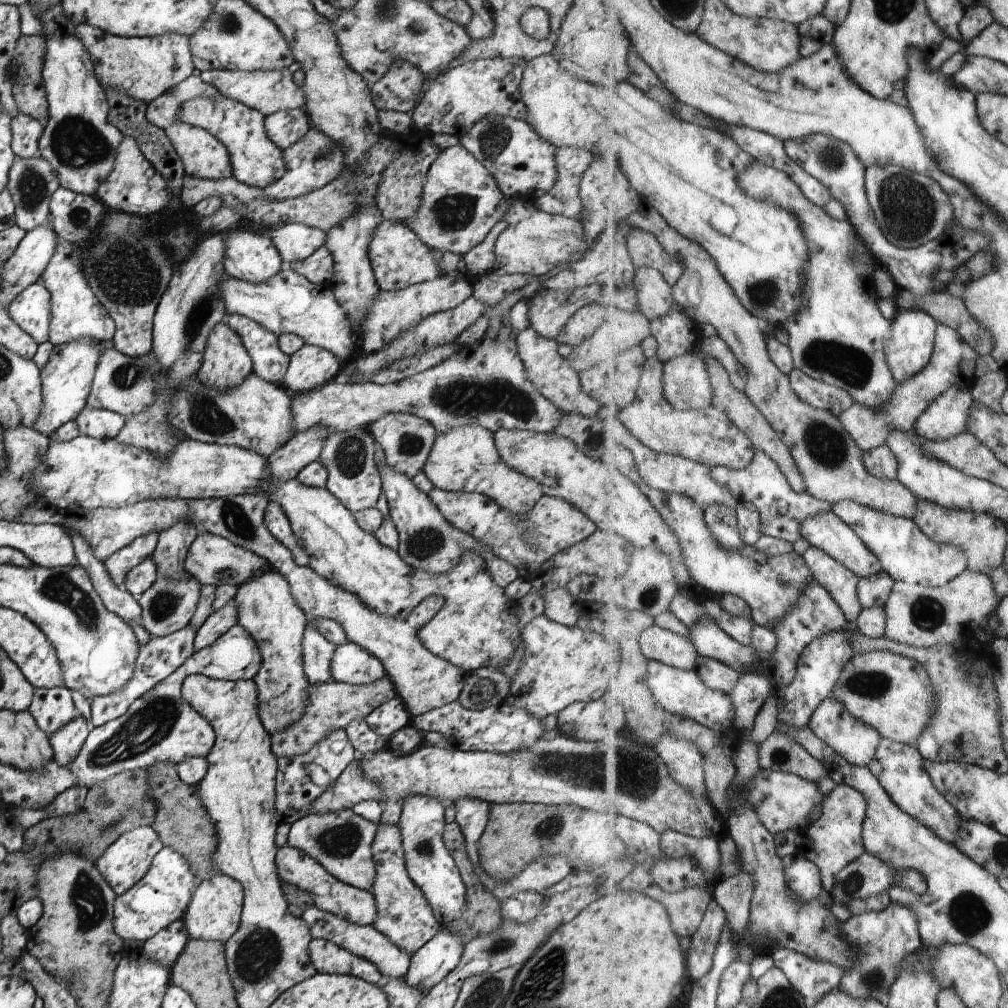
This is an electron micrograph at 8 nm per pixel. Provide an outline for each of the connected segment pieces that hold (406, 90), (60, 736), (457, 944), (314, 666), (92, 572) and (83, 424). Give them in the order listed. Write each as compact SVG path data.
M393 59L383 77L370 87L373 103L378 110L410 114L420 100L424 80L426 76L416 66Z
M81 714L61 726L49 736L54 753L53 758L59 765L71 763L82 748L88 736L88 722Z
M440 929L424 946L411 956L404 980L408 986L426 994L442 982L458 966L463 955L462 934L454 935L448 929Z
M308 622L301 640L303 667L310 685L323 685L330 682L330 663L337 646L319 633L313 623Z
M68 531L75 552L75 563L88 571L94 590L99 594L104 606L114 614L117 614L124 622L141 622L141 606L138 598L128 591L121 589L112 582L106 567L102 561L96 558L91 546L85 538L76 531Z
M84 406L74 422L82 435L97 439L112 439L121 431L127 419L108 409L89 409Z

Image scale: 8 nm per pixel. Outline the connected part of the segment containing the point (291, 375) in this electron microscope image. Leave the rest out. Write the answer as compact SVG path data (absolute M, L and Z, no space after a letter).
M305 344L290 357L281 386L292 395L320 388L338 379L345 363L329 350Z

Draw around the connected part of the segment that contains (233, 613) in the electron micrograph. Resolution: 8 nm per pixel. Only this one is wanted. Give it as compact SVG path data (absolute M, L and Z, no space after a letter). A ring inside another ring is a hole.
M230 599L222 608L215 610L197 628L193 640L195 651L210 646L217 638L226 634L234 625L238 624L238 609L236 599Z

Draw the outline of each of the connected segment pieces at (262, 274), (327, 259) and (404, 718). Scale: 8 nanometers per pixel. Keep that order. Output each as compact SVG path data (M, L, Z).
M242 225L222 233L222 236L225 246L223 268L230 277L259 283L274 276L285 266L272 239L264 231L253 229L249 225Z
M322 245L312 256L294 261L288 266L299 275L305 276L310 282L320 286L320 284L329 284L333 277L334 265L332 253Z
M396 696L373 710L365 721L373 731L387 737L411 724L412 716L401 697Z

